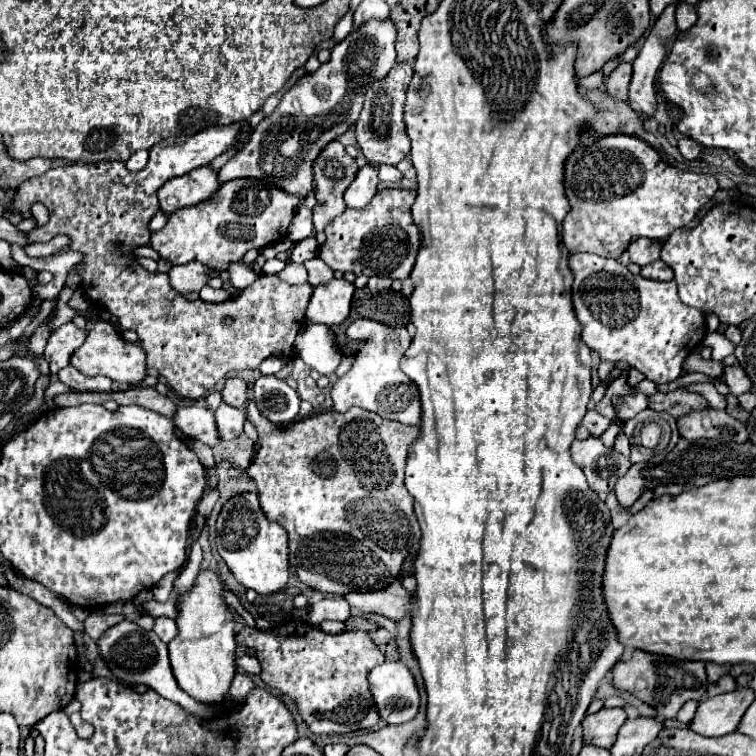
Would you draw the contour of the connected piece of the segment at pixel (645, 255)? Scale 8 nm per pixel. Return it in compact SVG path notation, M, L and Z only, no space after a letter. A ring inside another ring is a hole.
M639 237L639 239L635 239L635 241L631 243L631 247L629 247L627 251L629 251L629 257L631 257L633 263L637 263L637 265L647 265L647 263L659 259L661 247L663 247L663 245L661 245L659 241Z

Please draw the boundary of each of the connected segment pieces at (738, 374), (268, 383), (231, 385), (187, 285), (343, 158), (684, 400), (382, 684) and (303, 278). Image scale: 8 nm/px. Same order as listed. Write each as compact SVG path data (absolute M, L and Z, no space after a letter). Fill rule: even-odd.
M727 367L723 379L735 397L739 397L745 391L745 383L749 383L749 379L741 367Z
M273 375L255 381L253 401L267 421L281 427L293 423L299 411L299 397L295 389Z
M239 377L227 379L221 395L223 395L223 401L229 403L231 407L237 407L237 409L247 407L247 383Z
M187 263L187 265L173 265L169 271L169 279L171 279L171 287L179 293L187 293L187 291L199 291L201 287L205 287L211 277L219 277L221 281L227 281L227 271L225 269L209 269L207 265L201 263Z
M339 141L327 143L327 147L317 157L319 159L315 159L313 163L313 181L315 181L315 195L317 195L317 207L313 209L313 225L315 225L315 233L321 233L331 219L339 217L347 209L343 195L357 175L357 163L353 157L347 155L345 147Z
M683 389L669 391L669 393L655 393L649 397L649 407L653 411L667 411L673 417L685 415L687 411L693 411L695 407L705 407L707 401L699 393L687 393Z
M385 661L369 673L367 681L381 721L399 725L417 715L419 691L403 663Z
M287 263L285 269L281 273L277 273L279 279L283 279L285 283L289 285L301 285L301 283L307 283L307 271L303 265L297 265L297 263Z

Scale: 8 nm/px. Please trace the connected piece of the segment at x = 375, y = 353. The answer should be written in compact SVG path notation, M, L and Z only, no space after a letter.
M377 323L375 331L371 333L371 339L367 339L367 343L355 355L351 369L333 385L331 399L335 411L347 411L349 407L357 405L367 411L375 411L381 417L395 419L403 425L419 425L419 391L411 383L411 379L407 379L407 375L403 375L403 371L399 369L399 359L407 351L409 343L411 337L407 329L389 329Z

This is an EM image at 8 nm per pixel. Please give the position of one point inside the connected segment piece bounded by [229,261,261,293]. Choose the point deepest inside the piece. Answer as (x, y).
(241, 277)

